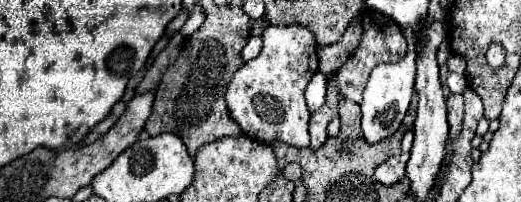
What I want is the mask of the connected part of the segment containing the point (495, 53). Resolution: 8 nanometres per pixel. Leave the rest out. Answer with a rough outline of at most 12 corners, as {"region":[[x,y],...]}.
{"region":[[491,45],[487,63],[499,69],[505,61],[505,49]]}

